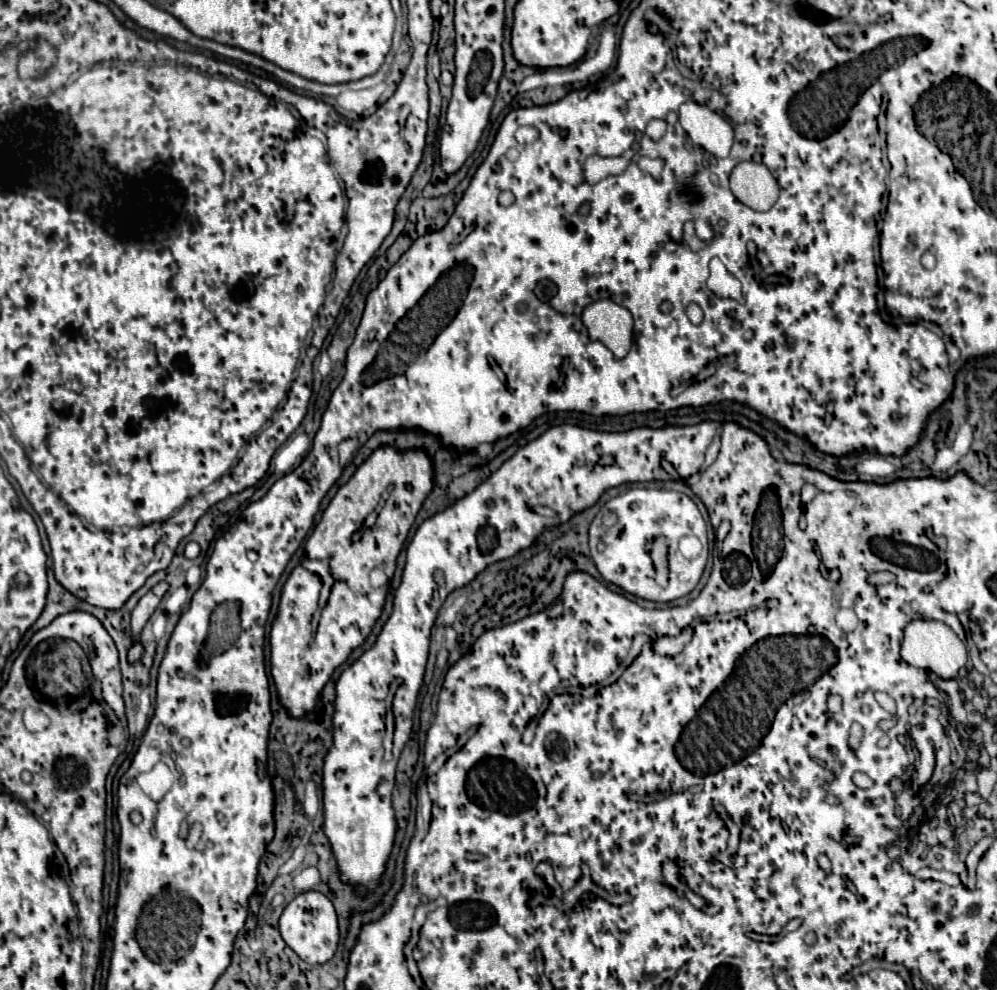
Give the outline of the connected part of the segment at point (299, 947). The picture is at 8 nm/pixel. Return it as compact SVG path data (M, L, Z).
M310 890L306 894L298 894L284 909L278 927L282 940L308 964L324 964L336 954L340 940L336 912L332 902L318 891Z

